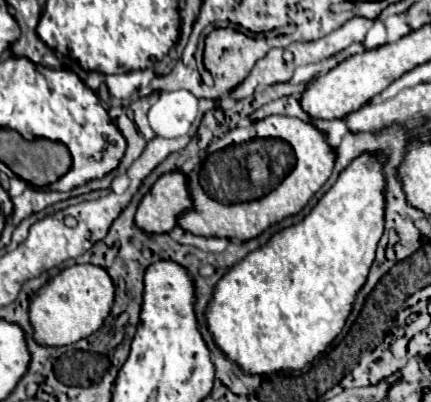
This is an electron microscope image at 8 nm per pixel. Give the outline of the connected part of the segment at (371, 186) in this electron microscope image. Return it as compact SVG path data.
M362 154L344 172L334 186L318 200L314 210L294 226L288 226L248 254L240 264L234 264L216 284L212 300L206 308L206 326L216 346L236 362L242 372L270 374L282 370L300 370L322 354L332 340L342 332L352 302L364 286L370 264L374 262L376 246L384 230L384 158L380 154Z

